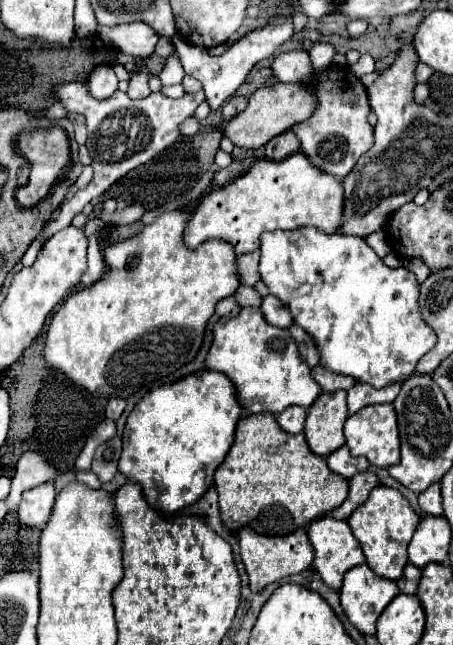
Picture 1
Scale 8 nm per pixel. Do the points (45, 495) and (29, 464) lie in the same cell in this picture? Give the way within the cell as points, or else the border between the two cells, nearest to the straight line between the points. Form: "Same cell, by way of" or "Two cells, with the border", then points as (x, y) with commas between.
Two cells, with the border (17, 511), (24, 491), (33, 489), (51, 480), (56, 481)

